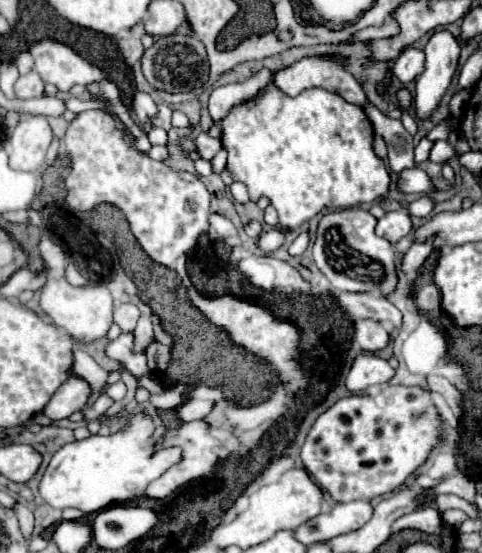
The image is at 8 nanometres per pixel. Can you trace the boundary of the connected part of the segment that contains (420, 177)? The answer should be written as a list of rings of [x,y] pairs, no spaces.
[[[412,168],[412,170],[400,172],[400,180],[396,182],[396,186],[402,192],[420,192],[420,194],[436,192],[436,186],[432,184],[430,176],[424,170],[420,170],[420,168]]]

